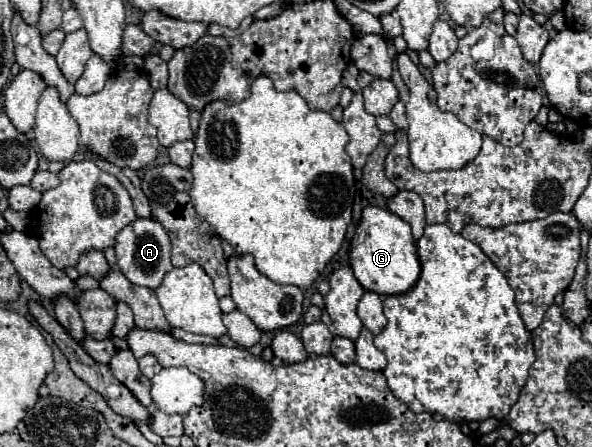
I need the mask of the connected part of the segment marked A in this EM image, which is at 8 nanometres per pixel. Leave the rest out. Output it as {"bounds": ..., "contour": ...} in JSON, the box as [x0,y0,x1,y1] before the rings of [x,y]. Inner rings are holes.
{"bounds":[116,218,172,290],"contour":[[[136,218],[132,224],[124,226],[118,236],[116,236],[116,258],[118,258],[118,268],[122,274],[138,286],[146,286],[150,290],[158,288],[162,282],[164,274],[172,268],[170,262],[170,238],[166,230],[162,228],[160,222],[156,220],[146,220],[146,218]]]}

